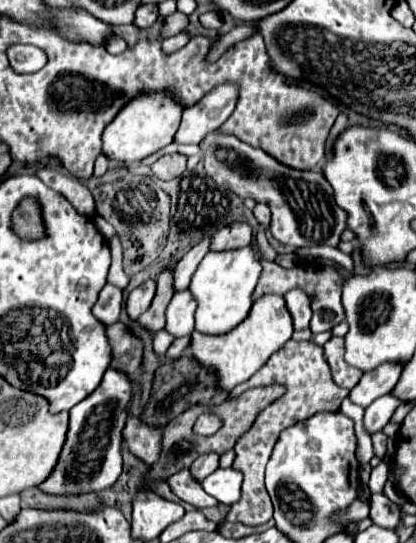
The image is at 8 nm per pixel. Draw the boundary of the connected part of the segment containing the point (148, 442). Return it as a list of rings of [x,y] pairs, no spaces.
[[[129,413],[125,429],[123,429],[123,441],[127,443],[127,449],[139,457],[145,463],[155,463],[161,449],[161,431],[153,429],[145,423],[141,423],[133,413]]]

